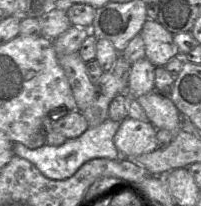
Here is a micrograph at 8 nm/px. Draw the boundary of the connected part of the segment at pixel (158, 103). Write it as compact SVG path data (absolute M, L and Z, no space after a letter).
M153 90L138 97L137 101L156 129L165 129L174 134L181 130L181 114L169 95Z

